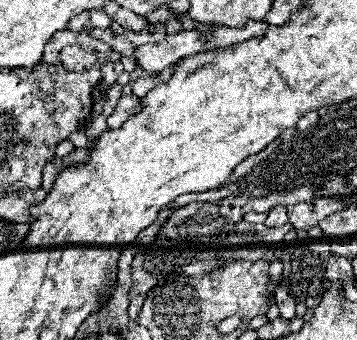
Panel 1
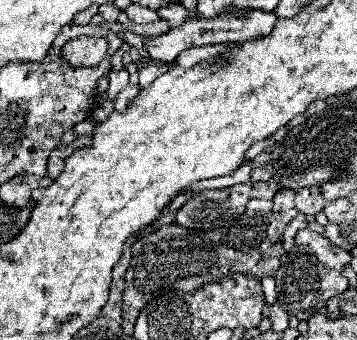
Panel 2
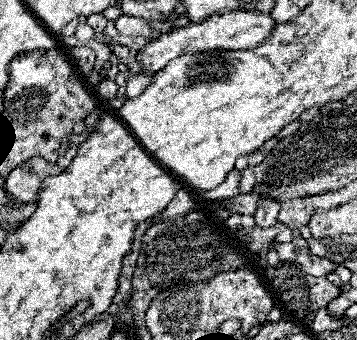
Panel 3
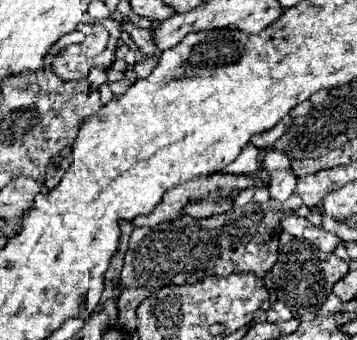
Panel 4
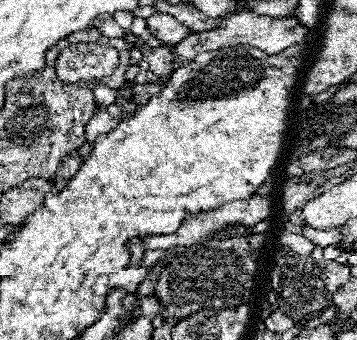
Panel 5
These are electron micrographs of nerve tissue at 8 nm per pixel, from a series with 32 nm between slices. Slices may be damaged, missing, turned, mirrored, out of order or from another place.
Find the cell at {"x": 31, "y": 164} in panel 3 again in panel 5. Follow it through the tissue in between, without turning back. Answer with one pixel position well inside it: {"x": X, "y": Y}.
{"x": 19, "y": 203}

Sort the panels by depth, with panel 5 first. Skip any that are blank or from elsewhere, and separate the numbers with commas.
5, 4, 3, 2, 1

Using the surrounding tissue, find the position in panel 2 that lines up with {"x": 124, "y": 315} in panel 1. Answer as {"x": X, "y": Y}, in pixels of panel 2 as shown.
{"x": 117, "y": 329}

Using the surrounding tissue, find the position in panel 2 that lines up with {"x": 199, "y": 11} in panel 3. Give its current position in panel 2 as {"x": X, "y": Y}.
{"x": 208, "y": 3}

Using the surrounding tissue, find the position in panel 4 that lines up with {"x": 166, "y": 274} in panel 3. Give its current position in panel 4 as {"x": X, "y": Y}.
{"x": 153, "y": 275}

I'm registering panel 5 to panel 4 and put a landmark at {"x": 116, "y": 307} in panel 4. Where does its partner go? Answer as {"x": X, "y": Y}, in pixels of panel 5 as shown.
{"x": 149, "y": 327}

